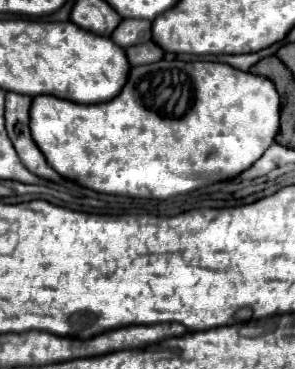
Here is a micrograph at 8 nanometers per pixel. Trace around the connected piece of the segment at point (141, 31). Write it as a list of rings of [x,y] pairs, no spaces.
[[[121,20],[121,24],[111,34],[111,40],[121,48],[129,48],[137,42],[147,42],[151,40],[151,22],[149,20]]]

